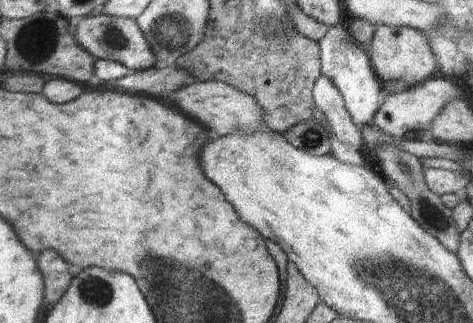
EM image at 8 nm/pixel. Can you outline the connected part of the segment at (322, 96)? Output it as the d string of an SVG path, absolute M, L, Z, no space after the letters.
M321 74L315 81L312 95L317 109L327 117L334 138L361 152L364 146L362 129L351 121L339 89L327 75Z

